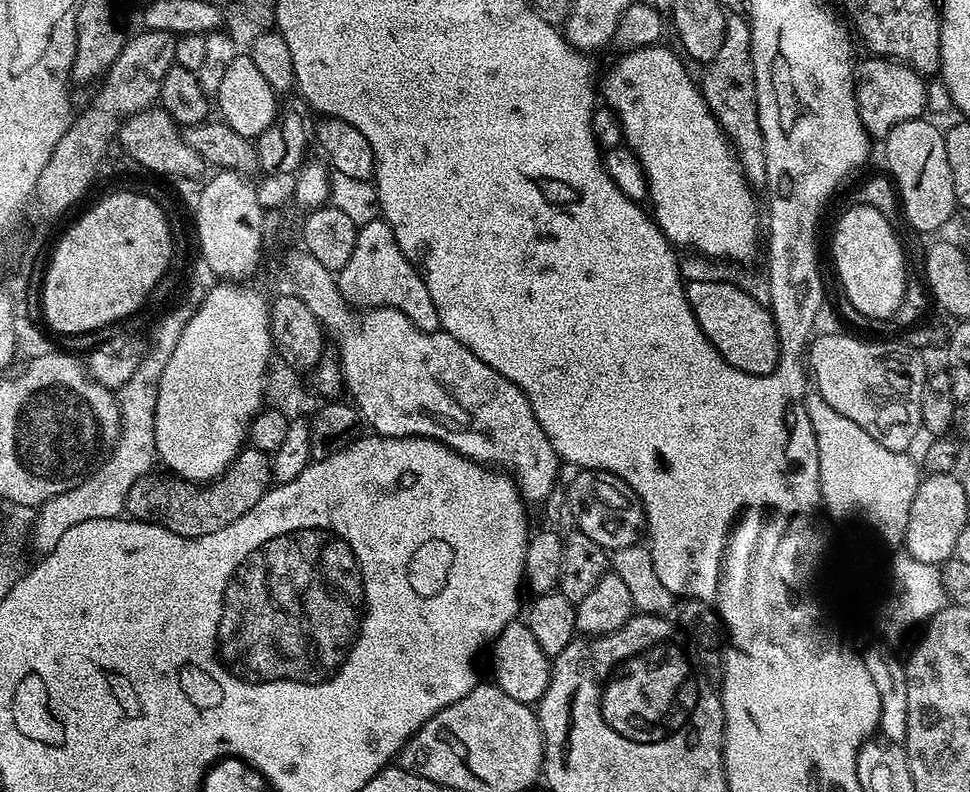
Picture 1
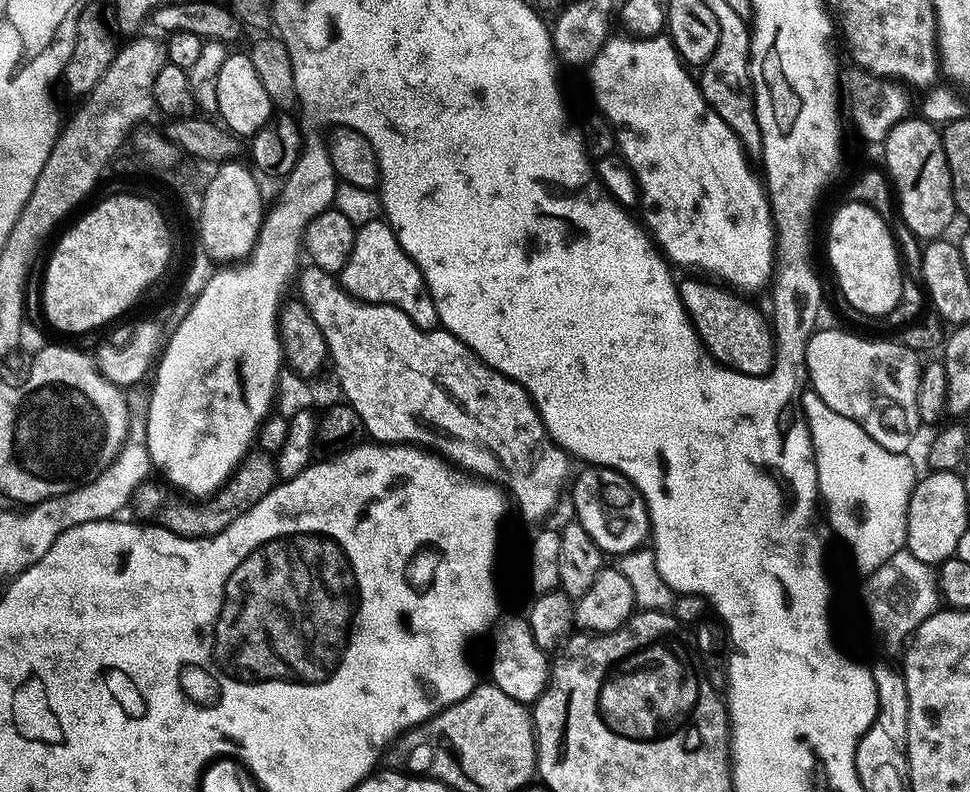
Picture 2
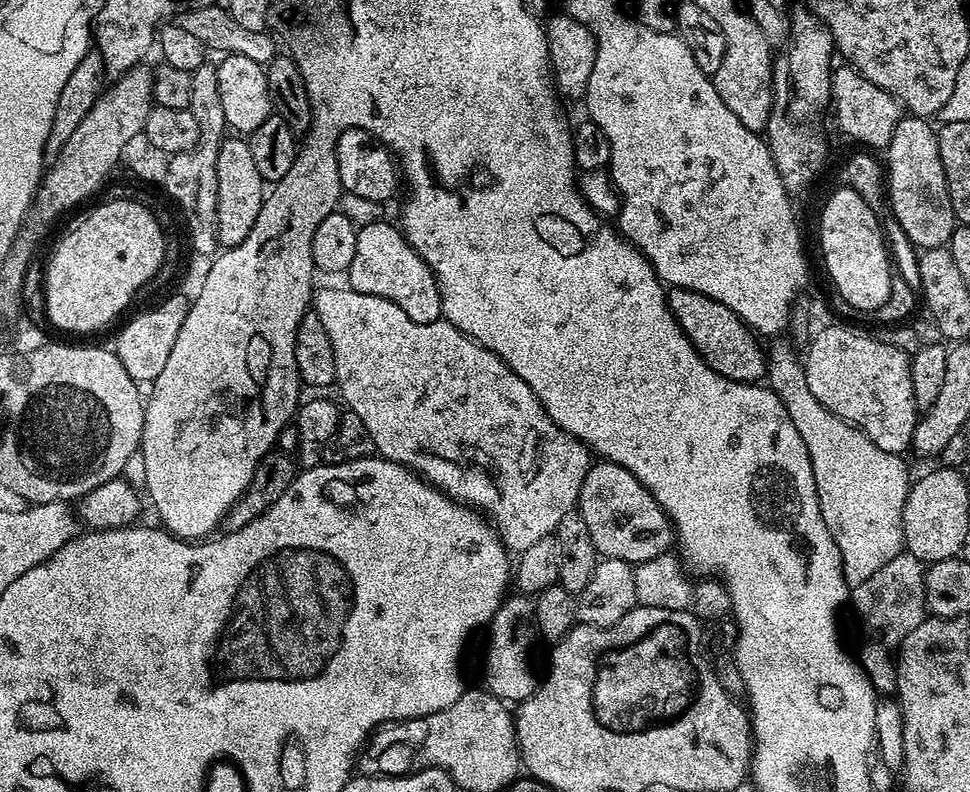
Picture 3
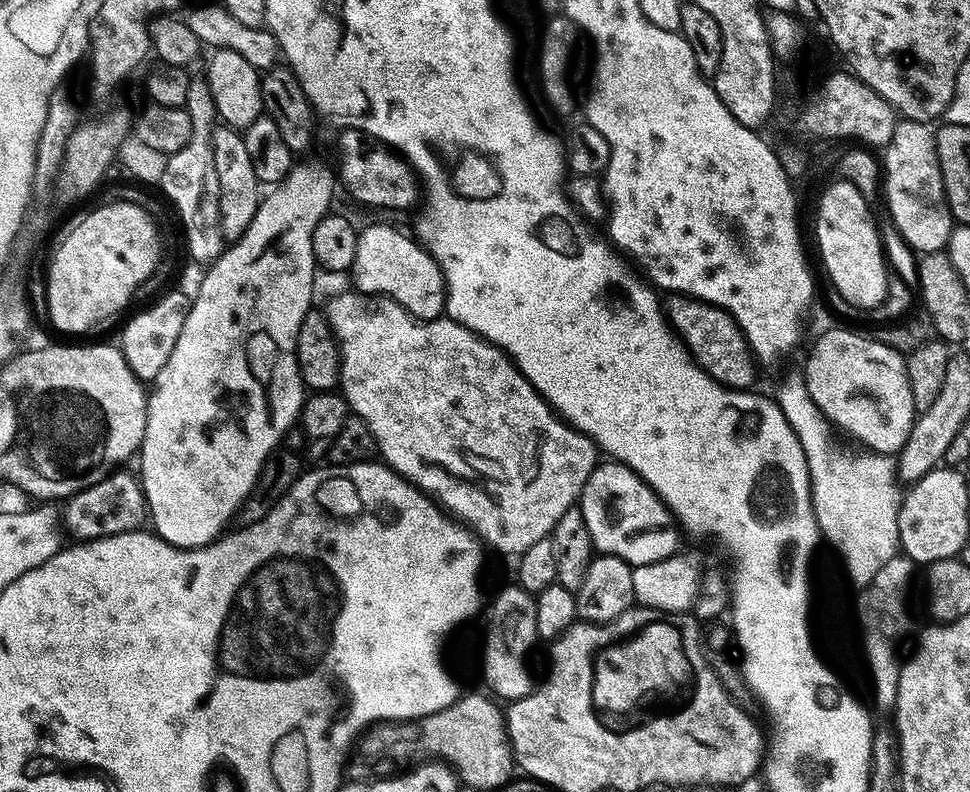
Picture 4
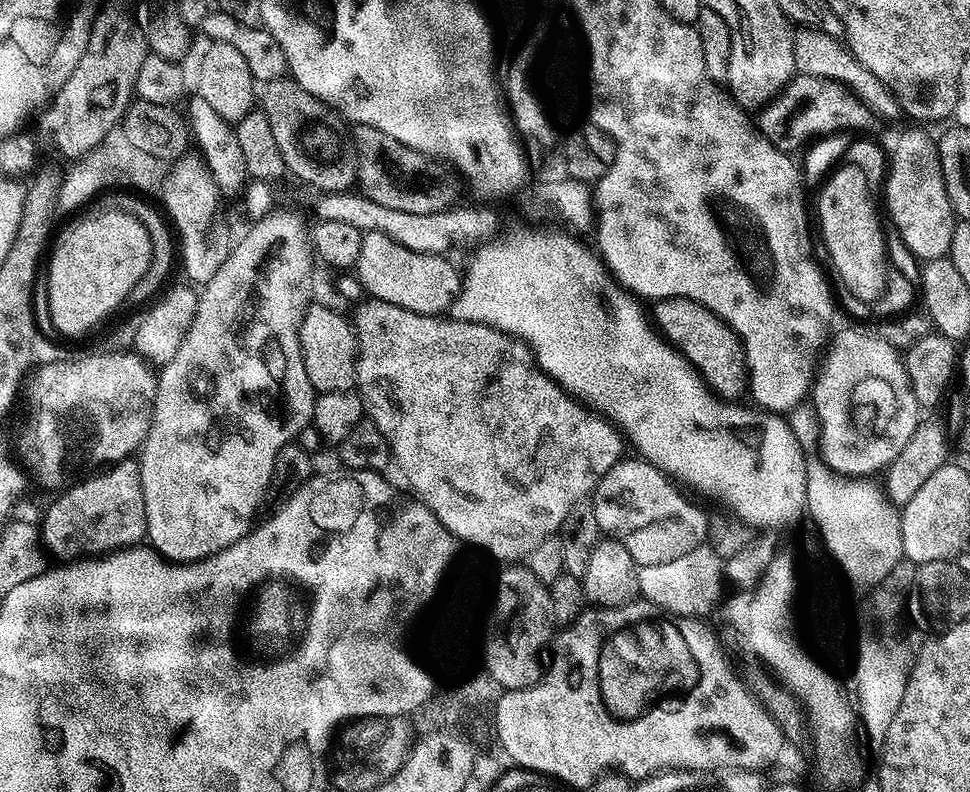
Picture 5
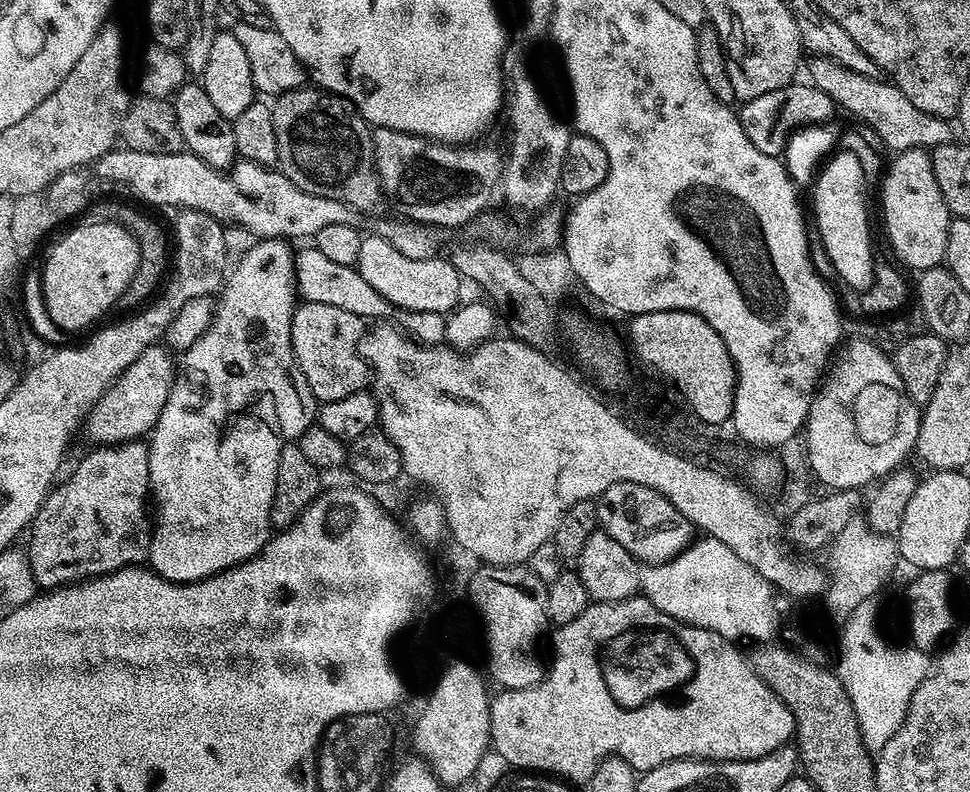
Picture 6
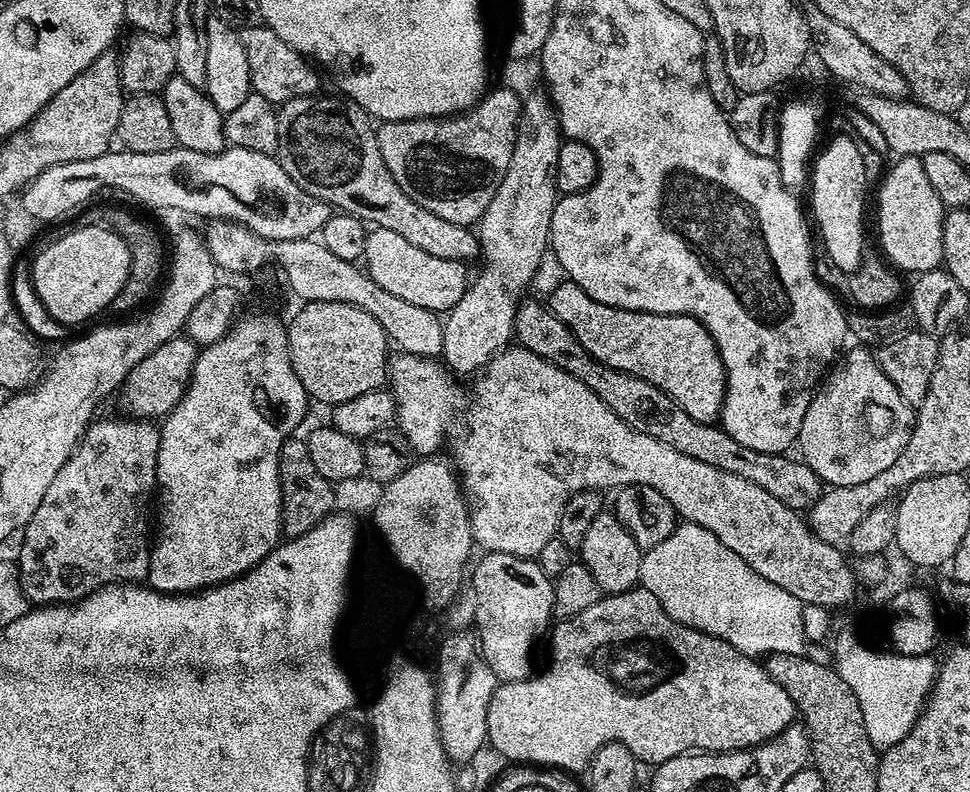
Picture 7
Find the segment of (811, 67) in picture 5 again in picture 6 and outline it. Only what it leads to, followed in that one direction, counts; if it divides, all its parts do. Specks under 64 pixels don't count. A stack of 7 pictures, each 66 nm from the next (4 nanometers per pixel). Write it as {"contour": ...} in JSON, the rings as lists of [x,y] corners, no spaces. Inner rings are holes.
{"contour":[[[815,57],[812,68],[812,83],[816,88],[831,95],[833,103],[848,110],[870,126],[877,136],[891,149],[904,151],[912,148],[931,150],[940,144],[947,144],[952,139],[951,124],[945,117],[928,115],[914,106],[895,84],[884,78],[858,74],[849,67],[842,66],[836,60]]]}

